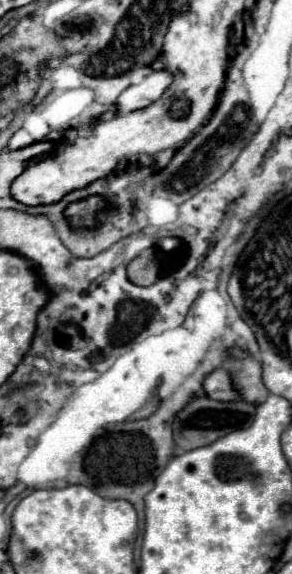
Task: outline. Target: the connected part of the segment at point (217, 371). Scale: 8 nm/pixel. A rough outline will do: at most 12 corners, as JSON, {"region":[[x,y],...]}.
{"region":[[215,367],[203,381],[211,399],[237,401],[227,367]]}

